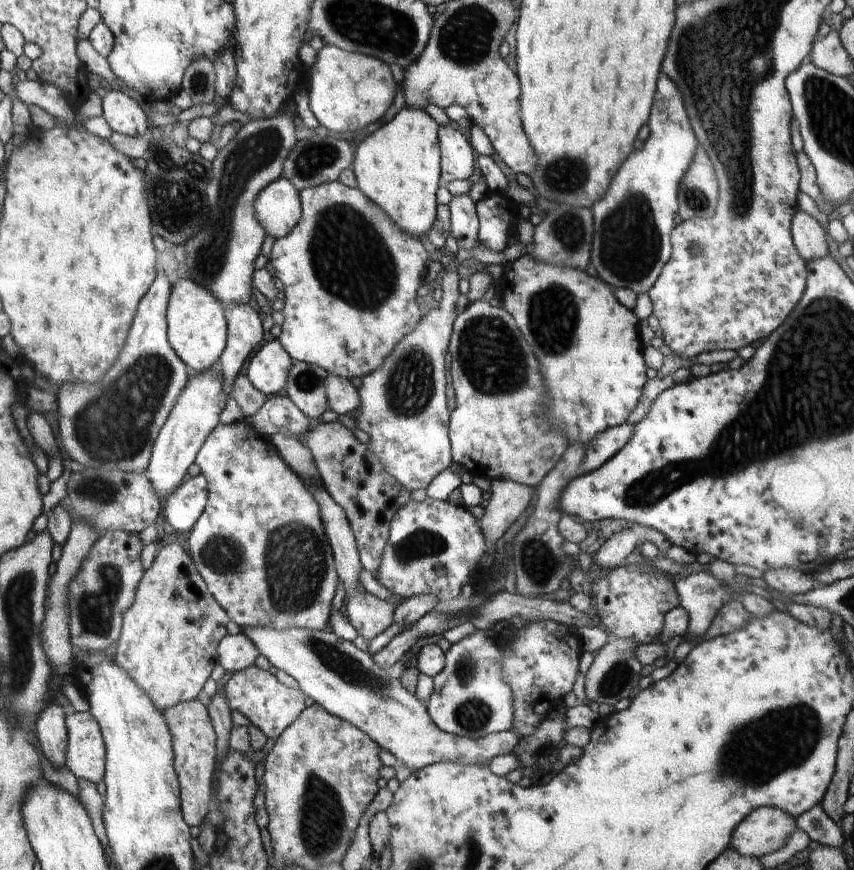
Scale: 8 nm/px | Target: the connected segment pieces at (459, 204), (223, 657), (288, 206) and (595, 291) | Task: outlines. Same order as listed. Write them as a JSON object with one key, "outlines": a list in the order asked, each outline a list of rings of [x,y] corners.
{"outlines":[[[[469,194],[454,197],[448,204],[451,214],[451,232],[456,238],[458,248],[472,250],[479,245],[479,218],[476,203]]],[[[244,632],[227,634],[218,643],[218,663],[226,672],[236,672],[255,665],[255,660],[260,656],[256,645]]],[[[280,177],[258,193],[254,212],[268,236],[274,240],[288,236],[302,218],[299,192]]],[[[532,254],[523,255],[515,261],[507,264],[504,267],[500,286],[501,304],[510,313],[510,316],[515,320],[518,330],[522,333],[524,340],[530,345],[534,356],[539,362],[539,371],[547,384],[547,412],[545,417],[554,423],[559,429],[562,429],[567,434],[567,439],[570,443],[584,443],[585,446],[593,440],[596,433],[621,425],[627,419],[629,412],[632,412],[634,405],[638,402],[639,394],[641,393],[643,384],[646,382],[646,364],[643,356],[643,342],[637,331],[637,316],[634,311],[628,309],[616,299],[613,288],[607,285],[599,276],[595,277],[586,270],[563,267],[546,261],[536,260]]]]}

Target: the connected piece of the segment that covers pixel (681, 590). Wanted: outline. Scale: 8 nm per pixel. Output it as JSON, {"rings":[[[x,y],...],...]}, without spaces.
{"rings":[[[697,573],[686,578],[677,579],[675,580],[675,587],[678,591],[679,606],[684,607],[689,614],[689,625],[685,632],[687,640],[684,640],[684,642],[691,641],[692,638],[698,638],[707,630],[710,630],[714,616],[732,596],[732,588],[723,586],[714,575],[708,573]]]}

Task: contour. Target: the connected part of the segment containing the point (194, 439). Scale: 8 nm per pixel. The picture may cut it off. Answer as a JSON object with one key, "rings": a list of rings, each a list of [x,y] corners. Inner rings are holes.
{"rings":[[[217,365],[207,368],[206,370],[197,372],[196,375],[191,376],[180,391],[166,422],[159,430],[158,436],[154,441],[151,457],[149,460],[148,468],[146,469],[145,476],[153,484],[154,490],[164,499],[170,495],[171,492],[180,486],[184,474],[187,473],[190,465],[195,462],[196,455],[206,440],[206,437],[216,428],[219,423],[220,413],[226,406],[228,396],[222,391],[223,373]]]}

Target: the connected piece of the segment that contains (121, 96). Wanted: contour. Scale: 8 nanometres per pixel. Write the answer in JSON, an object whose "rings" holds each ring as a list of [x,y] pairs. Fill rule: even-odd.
{"rings":[[[110,89],[102,99],[103,117],[113,132],[140,136],[150,128],[150,121],[140,105],[122,91]]]}

